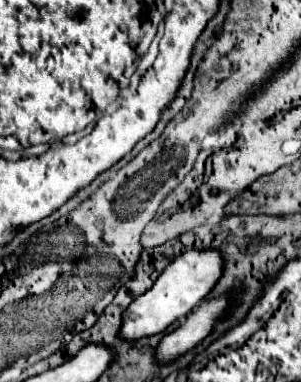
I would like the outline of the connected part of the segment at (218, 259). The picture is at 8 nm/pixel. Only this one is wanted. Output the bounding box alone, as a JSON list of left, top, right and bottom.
[117,249,225,341]

